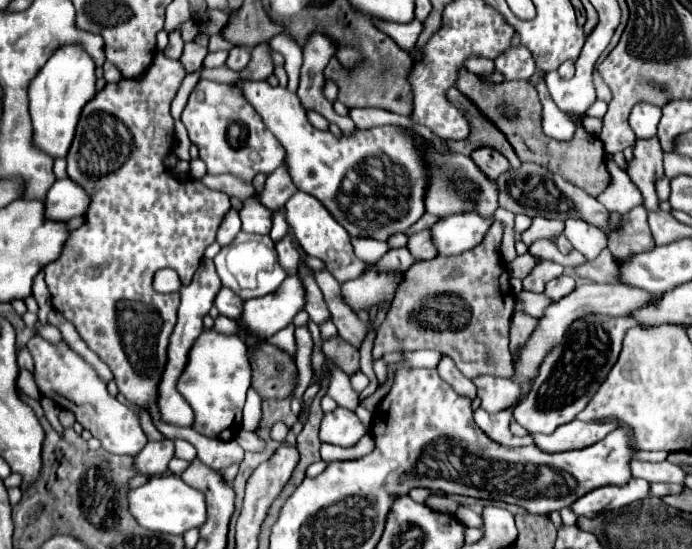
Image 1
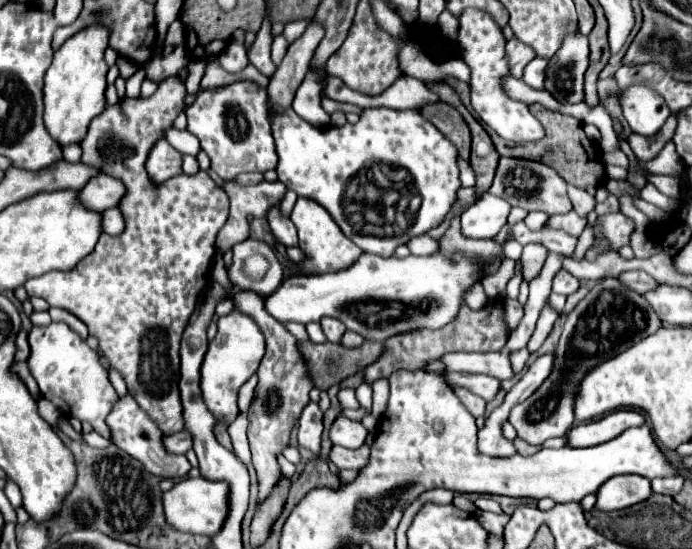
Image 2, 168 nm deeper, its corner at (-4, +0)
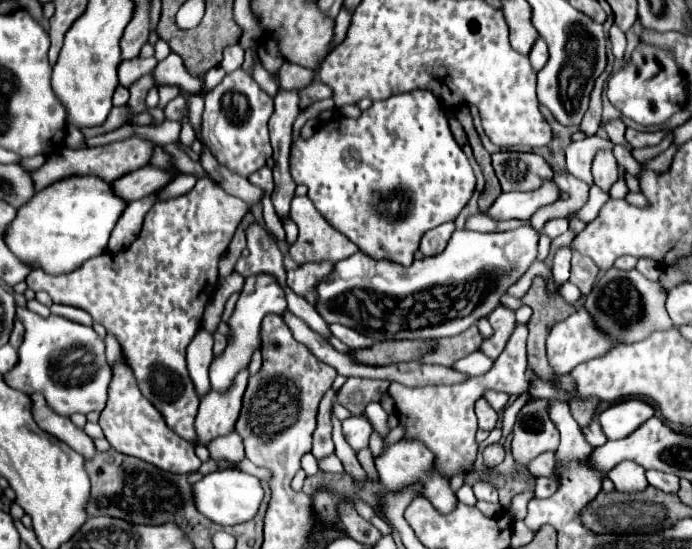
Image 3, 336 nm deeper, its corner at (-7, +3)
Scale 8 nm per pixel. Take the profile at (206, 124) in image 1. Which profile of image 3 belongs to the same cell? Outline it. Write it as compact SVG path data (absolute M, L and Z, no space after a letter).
M235 70L227 74L219 86L205 94L205 110L199 128L201 140L221 166L239 176L249 176L263 168L273 156L267 136L267 120L271 112L271 96L263 92L245 70Z

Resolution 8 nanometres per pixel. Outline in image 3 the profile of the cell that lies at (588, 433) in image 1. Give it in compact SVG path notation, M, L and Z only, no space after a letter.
M637 398L623 400L623 402L609 406L601 414L601 428L603 428L603 434L607 436L607 440L619 440L619 438L635 432L653 414L655 414L653 406L649 406L643 400L637 400Z

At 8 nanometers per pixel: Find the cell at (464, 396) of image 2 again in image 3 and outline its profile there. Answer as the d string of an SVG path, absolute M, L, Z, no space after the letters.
M479 398L477 402L475 402L475 414L477 414L477 418L479 418L479 428L483 428L483 430L493 430L495 428L495 424L497 424L497 412L491 408L491 404L485 400L485 398Z

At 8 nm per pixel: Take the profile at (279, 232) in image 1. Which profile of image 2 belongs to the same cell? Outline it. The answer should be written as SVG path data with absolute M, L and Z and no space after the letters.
M288 190L285 194L283 200L280 203L281 213L284 216L290 215L293 207L297 201L298 195L292 191Z

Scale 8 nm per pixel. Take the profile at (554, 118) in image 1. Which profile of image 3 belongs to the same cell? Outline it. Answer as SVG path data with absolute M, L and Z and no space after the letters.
M539 38L529 54L529 60L531 60L531 66L535 72L539 72L545 64L547 64L547 58L549 58L549 52L547 52L547 44L543 42L543 38Z

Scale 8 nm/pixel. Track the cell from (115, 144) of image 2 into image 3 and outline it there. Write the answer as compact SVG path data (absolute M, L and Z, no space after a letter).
M201 176L187 194L155 202L155 206L145 214L137 240L127 250L103 252L69 274L51 276L41 268L33 268L25 278L31 290L43 290L53 298L53 302L81 308L89 312L95 322L103 324L105 330L117 338L123 356L137 378L141 394L159 408L167 426L189 442L195 438L193 420L197 416L199 398L185 368L185 348L199 330L205 304L217 288L219 258L225 254L237 224L247 212L249 210L243 200L223 192L223 188L219 188L219 184L215 184L209 176Z

